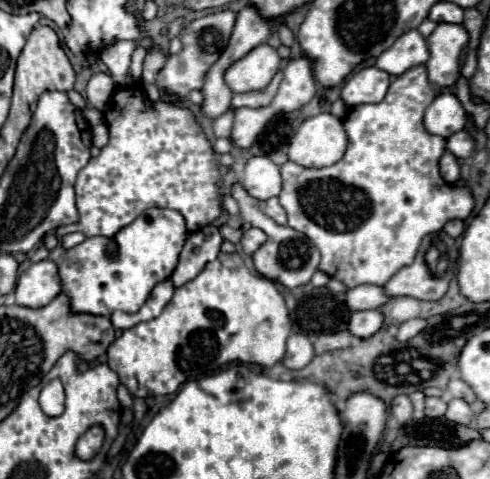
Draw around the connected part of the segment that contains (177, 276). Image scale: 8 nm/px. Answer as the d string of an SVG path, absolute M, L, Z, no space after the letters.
M212 224L200 228L198 232L192 232L184 244L182 258L178 260L178 266L170 276L174 288L180 288L188 280L192 280L208 262L216 260L220 252L220 244L222 244L222 236L218 228Z

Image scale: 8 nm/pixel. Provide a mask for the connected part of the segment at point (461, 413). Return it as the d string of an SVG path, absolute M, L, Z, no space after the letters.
M450 400L450 402L448 402L446 418L448 418L450 422L462 424L462 426L470 426L472 416L474 416L474 414L472 414L470 406L468 406L464 400Z

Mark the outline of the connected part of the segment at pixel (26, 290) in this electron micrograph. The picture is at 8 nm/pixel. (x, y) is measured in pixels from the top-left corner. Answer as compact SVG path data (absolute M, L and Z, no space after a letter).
M42 260L22 272L16 286L16 304L26 308L42 308L62 292L62 278L58 276L58 264Z

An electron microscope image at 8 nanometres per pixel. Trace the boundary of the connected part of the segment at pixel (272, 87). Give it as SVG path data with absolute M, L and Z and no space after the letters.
M278 72L263 91L234 94L230 108L236 110L241 107L260 108L269 105L277 93L280 80L282 80L282 72Z

